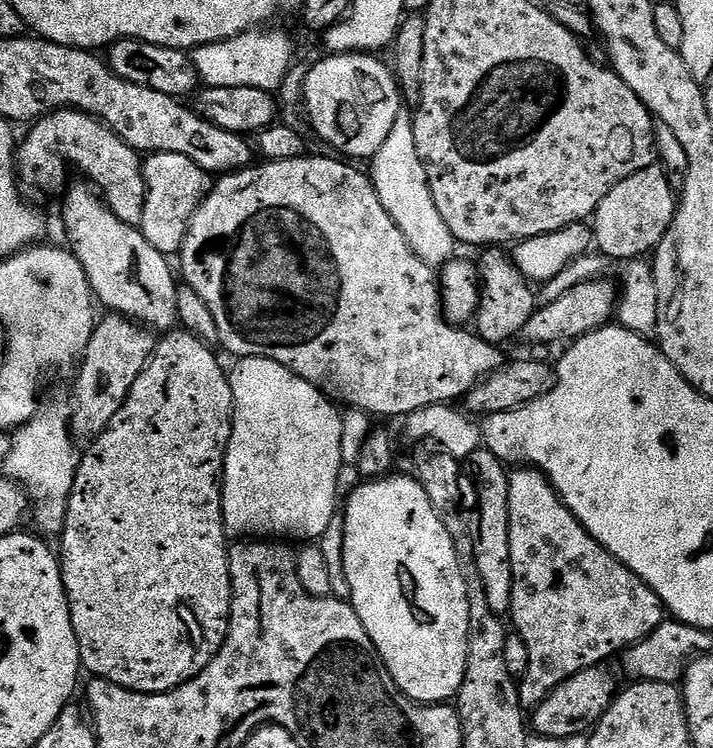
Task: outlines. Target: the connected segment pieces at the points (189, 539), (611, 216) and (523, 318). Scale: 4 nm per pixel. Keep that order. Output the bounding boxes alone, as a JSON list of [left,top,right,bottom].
[[58,330,236,692],[590,166,677,262],[474,246,538,346]]

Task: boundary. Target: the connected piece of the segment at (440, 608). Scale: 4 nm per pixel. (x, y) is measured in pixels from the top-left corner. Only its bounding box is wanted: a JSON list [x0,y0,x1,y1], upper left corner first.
[342,475,470,704]

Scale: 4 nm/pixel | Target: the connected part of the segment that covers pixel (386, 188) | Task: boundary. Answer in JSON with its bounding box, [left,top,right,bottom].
[370,111,458,266]

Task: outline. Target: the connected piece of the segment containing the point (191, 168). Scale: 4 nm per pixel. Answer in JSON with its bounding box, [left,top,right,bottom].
[138,152,210,254]

